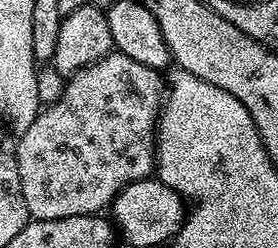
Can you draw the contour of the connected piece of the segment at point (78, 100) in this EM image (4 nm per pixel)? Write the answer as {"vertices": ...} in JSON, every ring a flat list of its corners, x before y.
{"vertices":[[113,50,105,55,99,63,88,65,80,69,75,75,66,79,66,88,55,103,49,104,45,109,39,110,32,129,28,129,17,140,18,168,20,169,20,185,24,189,24,205,28,209,30,219,63,219,64,217,76,217,77,215,96,215,106,210,113,204,114,198,132,181,149,179,156,171,156,128,158,116,162,114,164,106,164,75,162,71,152,69,148,65,140,65,140,61,132,61,118,50]]}

